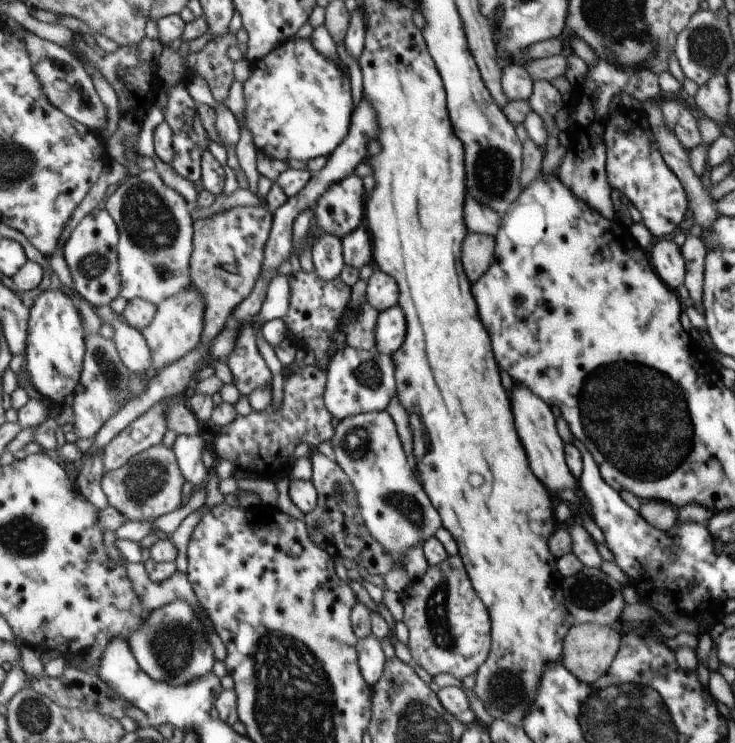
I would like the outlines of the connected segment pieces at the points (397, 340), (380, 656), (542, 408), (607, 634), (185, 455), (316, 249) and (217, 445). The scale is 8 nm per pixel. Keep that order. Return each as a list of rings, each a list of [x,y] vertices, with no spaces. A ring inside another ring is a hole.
[[[398,306],[388,308],[386,312],[380,311],[380,318],[376,320],[376,346],[374,351],[380,354],[394,354],[406,334],[406,322],[402,310]]]
[[[370,634],[368,638],[359,638],[358,652],[360,672],[363,673],[364,680],[368,684],[375,684],[382,676],[384,664],[386,664],[386,655],[382,650],[380,639],[374,634]]]
[[[510,383],[510,396],[512,404],[516,404],[516,428],[520,428],[520,436],[524,436],[524,448],[528,448],[528,460],[532,460],[532,472],[548,484],[548,492],[562,492],[562,490],[572,490],[576,486],[576,478],[570,474],[566,460],[564,460],[564,442],[556,432],[554,416],[548,408],[548,402],[536,396],[532,390],[528,390],[522,384]]]
[[[598,622],[575,623],[564,638],[564,658],[561,664],[568,668],[580,682],[596,683],[600,676],[610,670],[616,655],[619,654],[623,636],[620,635],[618,628],[618,625],[602,626]]]
[[[182,434],[178,436],[173,446],[186,480],[192,482],[195,489],[200,488],[208,477],[209,470],[202,460],[202,454],[207,448],[206,444],[200,434]]]
[[[322,234],[312,244],[313,270],[322,280],[332,280],[339,276],[344,268],[342,238],[334,234]]]
[[[313,365],[294,369],[284,377],[284,400],[280,408],[272,403],[262,412],[253,410],[246,416],[238,415],[232,424],[220,428],[212,445],[217,461],[232,460],[241,476],[278,480],[293,464],[296,446],[306,443],[313,449],[334,436],[333,416],[324,400],[327,371]]]

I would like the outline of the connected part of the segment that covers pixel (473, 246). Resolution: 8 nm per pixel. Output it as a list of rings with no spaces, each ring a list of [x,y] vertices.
[[[470,233],[464,240],[464,274],[472,283],[486,274],[494,260],[495,238]]]

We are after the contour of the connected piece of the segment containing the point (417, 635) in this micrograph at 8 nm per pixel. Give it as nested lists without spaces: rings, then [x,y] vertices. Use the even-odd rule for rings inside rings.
[[[449,556],[438,566],[429,566],[423,578],[413,581],[403,590],[401,603],[404,607],[402,622],[408,627],[408,648],[412,656],[412,664],[424,668],[430,676],[437,674],[452,674],[462,680],[466,676],[476,674],[476,671],[487,662],[491,654],[491,622],[490,613],[484,608],[474,586],[470,584],[460,556]]]

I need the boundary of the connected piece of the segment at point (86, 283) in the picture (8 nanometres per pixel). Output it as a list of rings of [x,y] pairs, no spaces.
[[[96,209],[76,227],[64,249],[72,269],[76,290],[96,306],[110,306],[122,296],[123,276],[120,270],[120,241],[123,238],[119,223],[109,209]]]

